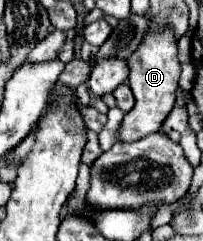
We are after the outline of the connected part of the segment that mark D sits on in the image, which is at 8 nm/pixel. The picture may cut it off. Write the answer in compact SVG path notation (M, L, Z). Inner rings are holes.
M148 18L150 26L146 32L146 38L138 46L138 50L128 58L128 84L134 92L136 104L134 108L124 116L122 122L122 132L118 140L136 140L144 138L146 134L158 132L166 114L170 114L174 100L176 100L176 90L178 90L178 78L180 78L180 62L178 62L178 38L174 34L172 26L158 26L152 18Z

